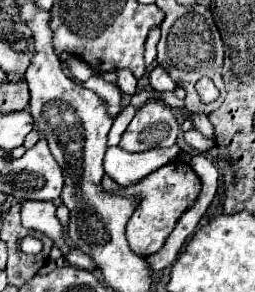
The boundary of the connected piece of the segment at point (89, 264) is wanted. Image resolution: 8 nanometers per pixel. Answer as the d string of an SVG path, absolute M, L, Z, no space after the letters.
M74 248L74 250L72 250L70 254L66 254L64 258L66 258L68 264L78 266L78 268L86 268L86 270L94 270L94 268L96 268L92 256L86 254L86 252L82 252L82 250L78 250L78 248Z

